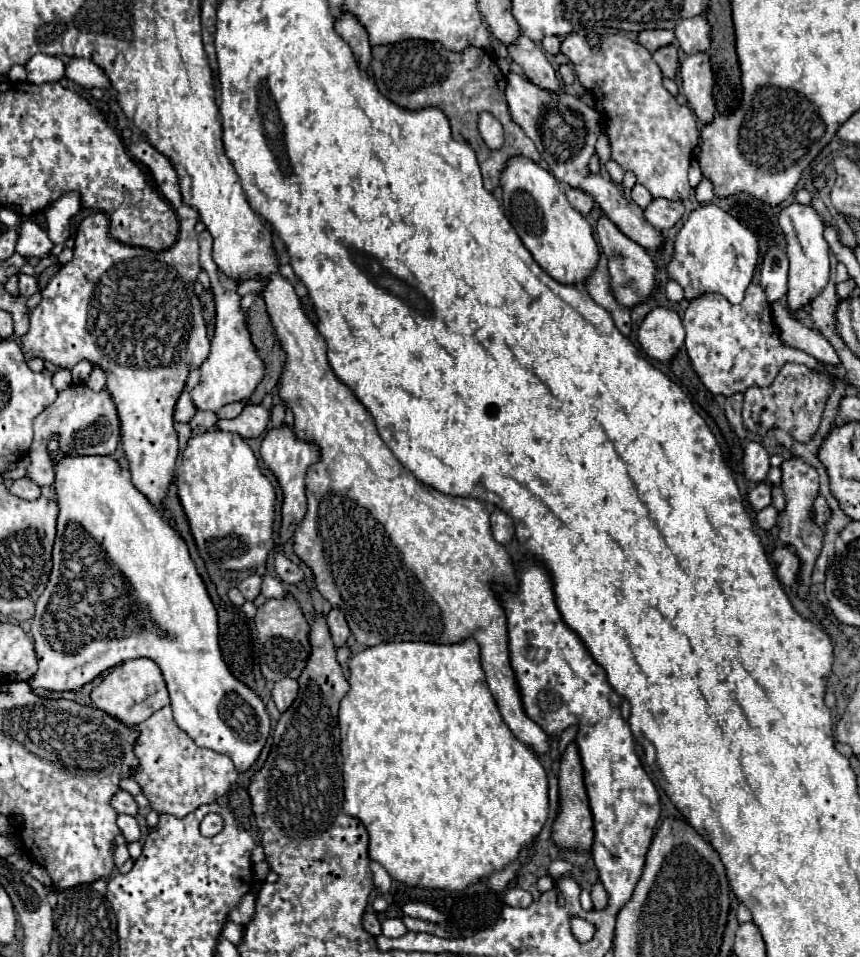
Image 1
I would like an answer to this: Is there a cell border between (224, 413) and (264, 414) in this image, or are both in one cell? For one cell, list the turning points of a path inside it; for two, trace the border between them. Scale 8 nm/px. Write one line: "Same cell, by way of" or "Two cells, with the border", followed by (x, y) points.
Two cells, with the border (219, 420), (228, 420), (234, 419), (234, 417), (238, 417), (238, 415), (240, 415), (240, 413), (242, 412), (242, 409), (244, 408), (245, 404)

